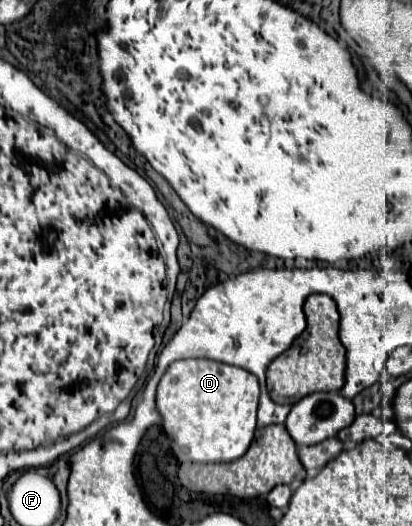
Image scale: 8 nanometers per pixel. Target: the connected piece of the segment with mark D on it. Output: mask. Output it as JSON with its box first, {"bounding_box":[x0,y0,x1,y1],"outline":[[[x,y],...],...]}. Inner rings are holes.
{"bounding_box":[157,359,259,463],"outline":[[[183,359],[169,365],[157,387],[157,409],[179,461],[221,463],[239,459],[257,427],[259,381],[253,373],[211,359]]]}

